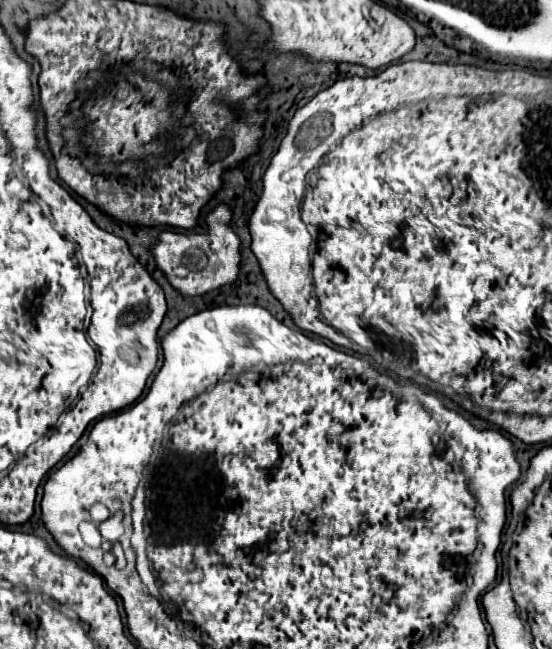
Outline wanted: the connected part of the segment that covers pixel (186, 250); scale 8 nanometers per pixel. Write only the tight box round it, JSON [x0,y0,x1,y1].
[154,204,240,296]

